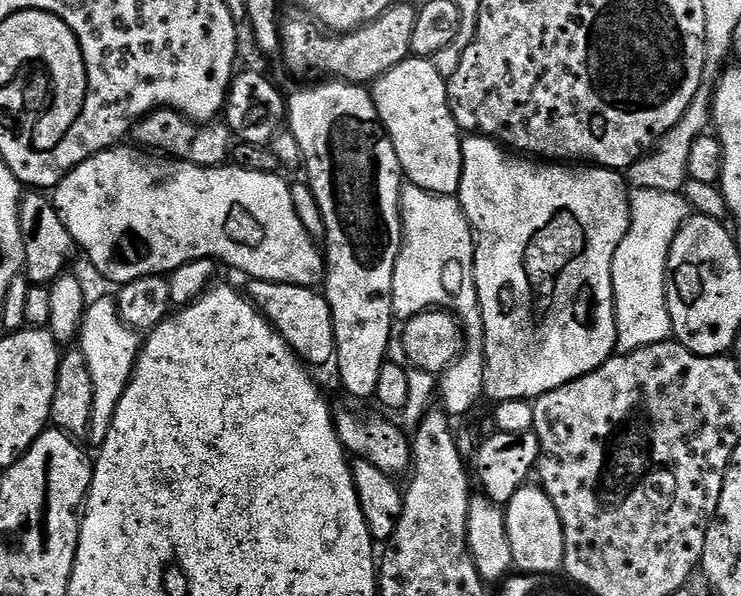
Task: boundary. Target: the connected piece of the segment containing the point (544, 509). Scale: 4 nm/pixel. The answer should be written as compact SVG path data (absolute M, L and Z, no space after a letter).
M536 482L523 484L510 498L504 508L506 518L506 534L510 538L513 565L521 573L537 578L548 576L551 572L560 572L564 567L564 527L562 518L558 518L558 510L554 510L554 502L550 502L550 494L546 494L543 486Z

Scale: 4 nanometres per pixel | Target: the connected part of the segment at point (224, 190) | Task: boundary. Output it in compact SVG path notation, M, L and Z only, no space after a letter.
M117 146L108 148L105 152L100 152L96 156L90 157L86 162L82 162L76 169L67 176L61 184L54 189L54 203L56 212L62 218L68 233L72 235L76 242L77 249L81 253L88 255L88 260L105 276L108 280L113 280L116 286L123 286L134 282L138 278L147 276L164 276L171 274L182 266L186 266L195 260L214 260L221 265L229 264L232 268L237 268L240 272L245 272L245 277L253 280L265 280L266 282L282 282L283 284L293 284L303 288L316 288L323 285L326 279L326 256L317 241L310 234L306 234L306 226L302 226L302 221L294 210L294 198L289 181L283 180L283 175L271 172L262 174L254 170L237 168L235 166L221 166L218 168L203 168L197 164L188 164L184 160L174 160L165 158L160 154L153 154L148 150L141 150L139 147L124 148Z

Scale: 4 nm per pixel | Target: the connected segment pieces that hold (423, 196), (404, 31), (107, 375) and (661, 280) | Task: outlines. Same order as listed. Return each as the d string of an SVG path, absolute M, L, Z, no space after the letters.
M415 186L400 189L404 241L394 266L392 315L407 322L419 312L447 310L464 329L464 352L442 373L438 396L449 417L464 416L484 396L484 323L476 289L476 242L456 196L439 196Z
M397 2L377 20L371 20L352 32L333 34L318 23L305 8L289 7L280 21L280 39L284 64L292 72L312 71L316 78L343 78L349 84L371 86L394 66L412 56L414 25L418 8L414 3Z
M108 296L93 299L85 308L78 344L86 358L90 382L93 383L94 389L94 410L91 411L91 426L86 438L94 448L99 448L106 440L113 416L117 412L118 402L121 401L122 394L132 379L132 372L142 347L142 338L135 329L122 322L117 314L115 299Z
M666 188L638 189L630 196L628 233L614 254L612 289L616 303L616 352L623 354L673 339L668 309L670 246L690 215L688 199Z

